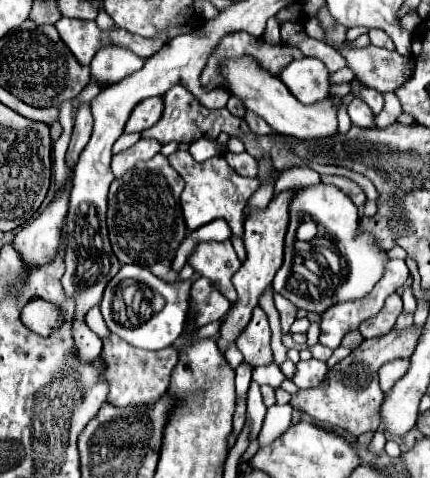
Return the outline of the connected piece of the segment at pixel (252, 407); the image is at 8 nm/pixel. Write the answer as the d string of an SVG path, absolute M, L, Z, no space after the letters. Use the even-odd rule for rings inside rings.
M251 382L249 394L247 394L247 422L251 422L251 442L259 436L259 430L263 426L263 418L265 418L265 404L261 398L261 390L257 382Z

